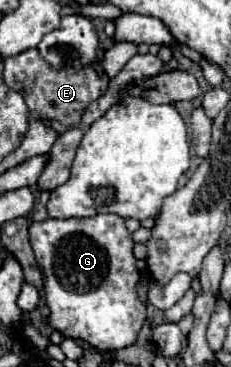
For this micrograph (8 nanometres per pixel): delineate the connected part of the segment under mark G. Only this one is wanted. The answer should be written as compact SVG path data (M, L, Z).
M95 215L95 217L73 217L73 219L47 219L29 227L29 239L35 251L35 259L43 273L47 305L51 309L49 325L67 337L83 339L97 349L115 351L125 349L137 341L137 335L147 317L147 305L139 299L135 287L141 281L137 259L133 255L133 237L125 227L125 219L119 215Z

